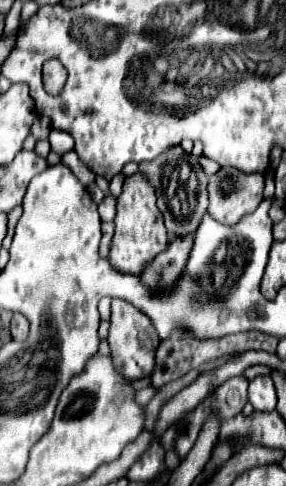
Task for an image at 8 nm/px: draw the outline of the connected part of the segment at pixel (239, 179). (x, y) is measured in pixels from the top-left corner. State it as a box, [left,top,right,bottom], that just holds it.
[208,167,262,225]

